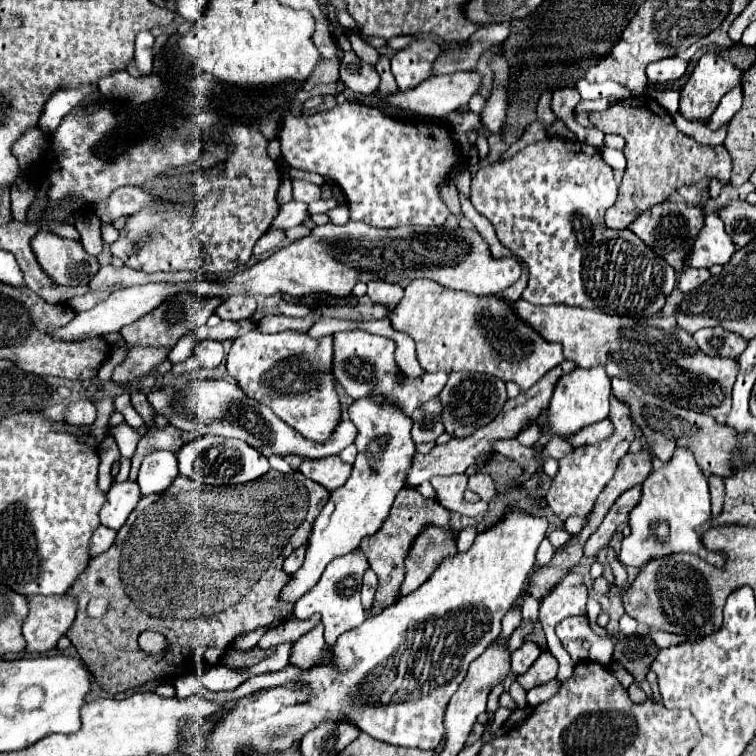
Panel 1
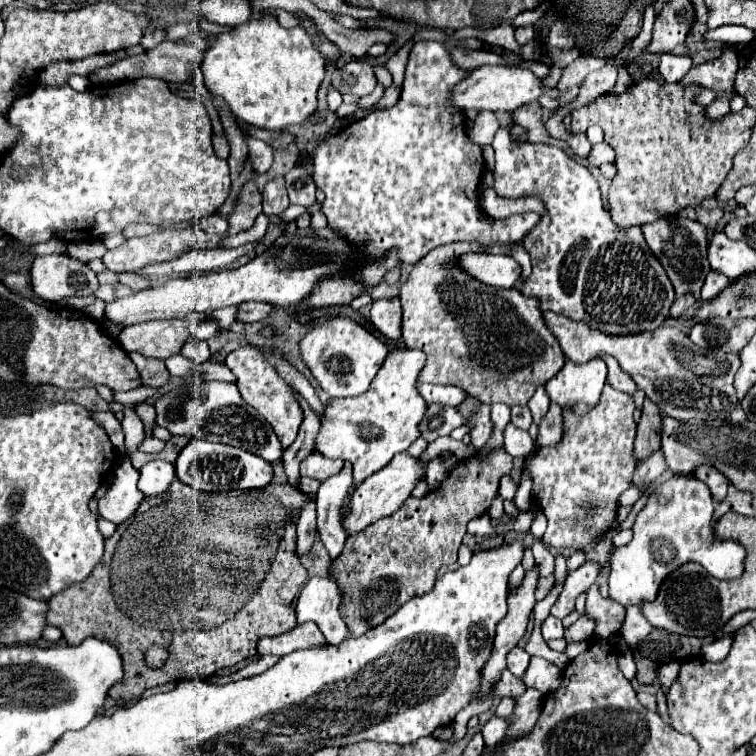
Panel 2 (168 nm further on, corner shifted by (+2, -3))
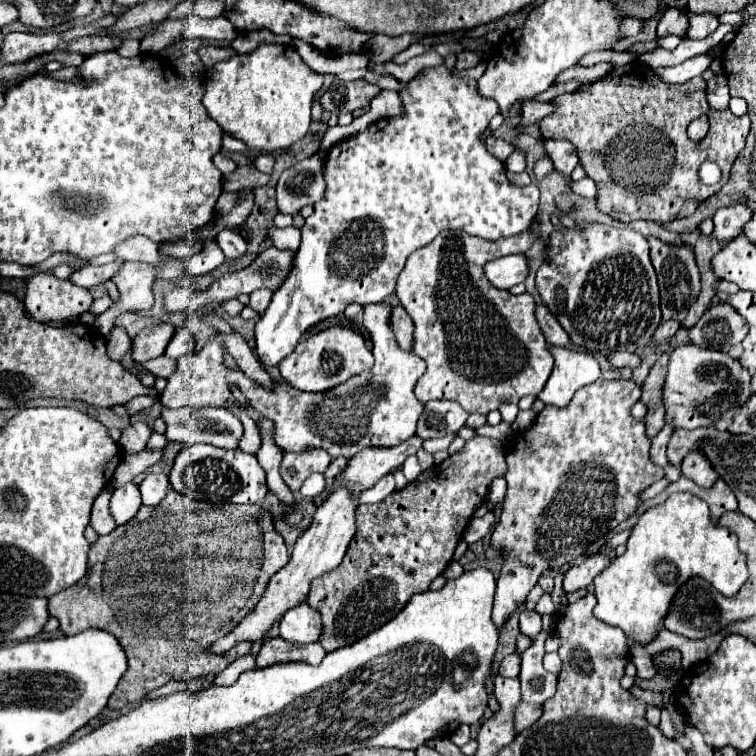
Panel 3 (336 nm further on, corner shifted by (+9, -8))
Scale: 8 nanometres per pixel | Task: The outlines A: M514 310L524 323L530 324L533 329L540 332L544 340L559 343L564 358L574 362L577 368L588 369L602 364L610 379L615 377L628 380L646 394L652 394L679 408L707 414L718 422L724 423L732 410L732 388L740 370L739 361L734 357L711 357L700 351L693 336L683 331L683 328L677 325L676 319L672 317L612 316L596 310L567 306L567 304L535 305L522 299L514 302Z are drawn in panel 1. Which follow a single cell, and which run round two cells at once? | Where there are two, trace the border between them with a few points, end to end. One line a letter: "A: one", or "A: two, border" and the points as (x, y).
A: one

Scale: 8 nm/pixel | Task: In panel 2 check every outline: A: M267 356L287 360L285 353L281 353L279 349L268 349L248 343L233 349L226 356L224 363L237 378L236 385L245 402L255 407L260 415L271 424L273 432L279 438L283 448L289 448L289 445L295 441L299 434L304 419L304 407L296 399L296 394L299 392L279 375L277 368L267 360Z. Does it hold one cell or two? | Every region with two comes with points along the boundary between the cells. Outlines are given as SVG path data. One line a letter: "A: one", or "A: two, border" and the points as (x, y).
A: one

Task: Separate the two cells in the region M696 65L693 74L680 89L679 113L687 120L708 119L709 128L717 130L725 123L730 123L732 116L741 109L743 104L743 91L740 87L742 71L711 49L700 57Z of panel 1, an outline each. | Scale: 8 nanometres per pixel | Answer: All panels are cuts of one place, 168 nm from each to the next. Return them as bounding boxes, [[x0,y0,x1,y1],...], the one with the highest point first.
[[679,49,742,120],[708,86,743,130]]

